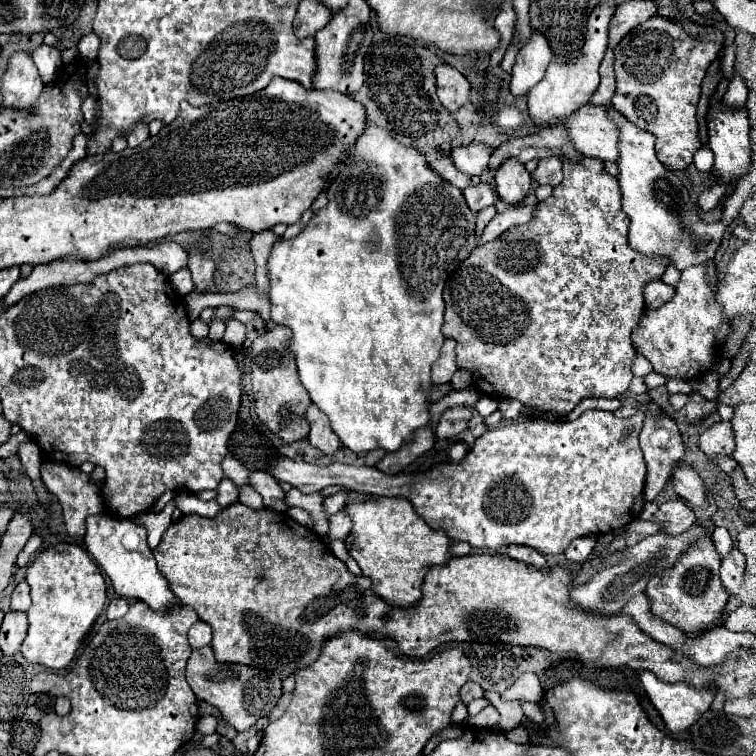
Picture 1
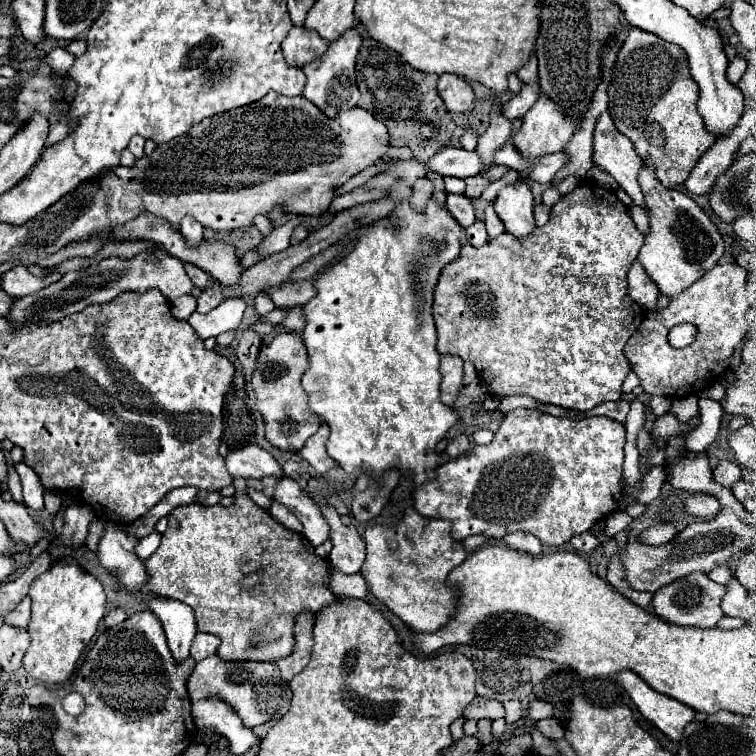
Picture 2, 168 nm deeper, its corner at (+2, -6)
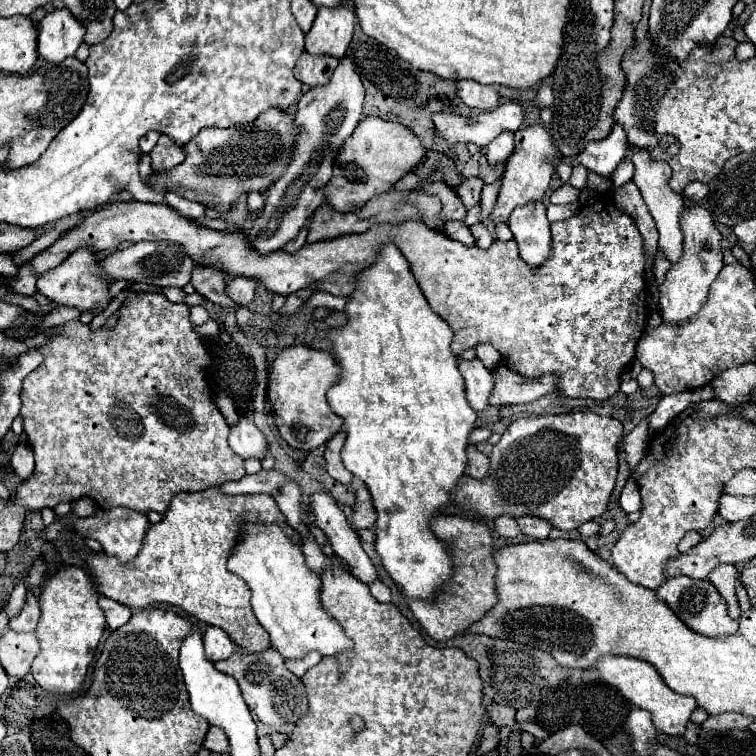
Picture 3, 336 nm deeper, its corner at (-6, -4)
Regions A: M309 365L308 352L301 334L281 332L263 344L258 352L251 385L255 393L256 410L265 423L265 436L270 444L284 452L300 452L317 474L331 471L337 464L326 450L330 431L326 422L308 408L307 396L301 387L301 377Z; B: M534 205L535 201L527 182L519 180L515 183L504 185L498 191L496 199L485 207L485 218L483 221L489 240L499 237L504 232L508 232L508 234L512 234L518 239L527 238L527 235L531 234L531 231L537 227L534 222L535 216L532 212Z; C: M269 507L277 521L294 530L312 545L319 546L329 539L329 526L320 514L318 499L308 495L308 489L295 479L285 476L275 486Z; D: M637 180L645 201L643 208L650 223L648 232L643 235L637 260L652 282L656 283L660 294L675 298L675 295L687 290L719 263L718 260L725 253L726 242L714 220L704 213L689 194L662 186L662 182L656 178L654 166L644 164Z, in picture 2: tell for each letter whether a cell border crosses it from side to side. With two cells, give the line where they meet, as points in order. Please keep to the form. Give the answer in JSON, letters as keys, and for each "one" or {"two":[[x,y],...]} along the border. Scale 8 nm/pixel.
{"A":{"two":[[322,422],[305,441],[299,451]]},"B":{"two":[[492,203],[493,210],[500,219],[505,231]]},"C":{"two":[[273,502],[280,502],[292,513],[302,525],[302,533]]},"D":"one"}

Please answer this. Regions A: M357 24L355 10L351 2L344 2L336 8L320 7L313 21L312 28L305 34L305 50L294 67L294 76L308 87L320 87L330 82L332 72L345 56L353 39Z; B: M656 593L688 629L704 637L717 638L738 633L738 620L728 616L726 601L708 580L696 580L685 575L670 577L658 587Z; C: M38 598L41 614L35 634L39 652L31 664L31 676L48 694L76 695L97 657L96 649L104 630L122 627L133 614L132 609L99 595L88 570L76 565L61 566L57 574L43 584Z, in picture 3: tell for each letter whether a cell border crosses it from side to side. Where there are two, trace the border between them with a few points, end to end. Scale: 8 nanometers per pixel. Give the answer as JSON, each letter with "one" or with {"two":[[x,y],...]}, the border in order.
{"A":{"two":[[305,49],[310,54],[329,55],[338,60]]},"B":"one","C":{"two":[[99,595],[97,603],[101,608],[107,626]]}}

